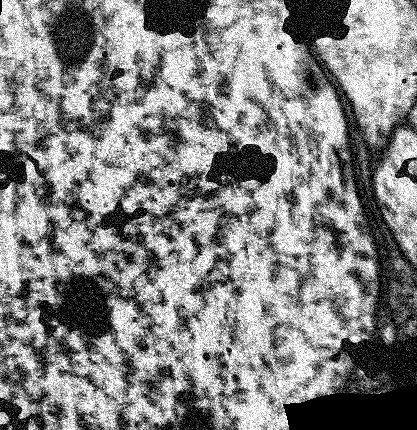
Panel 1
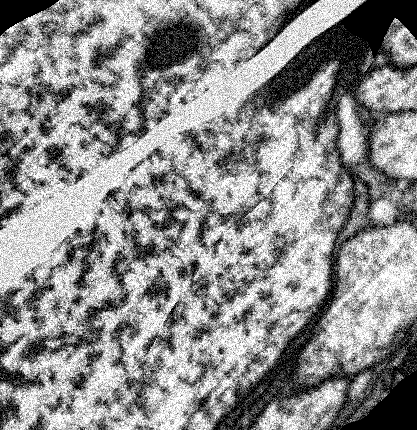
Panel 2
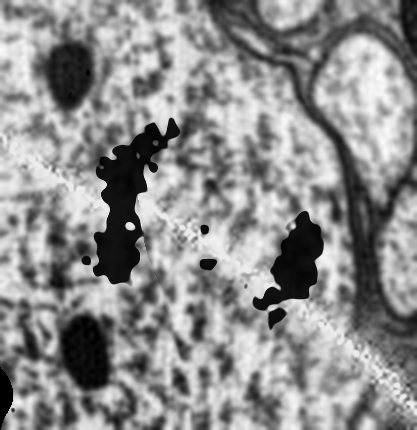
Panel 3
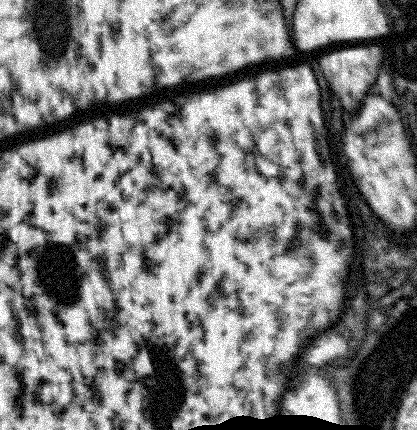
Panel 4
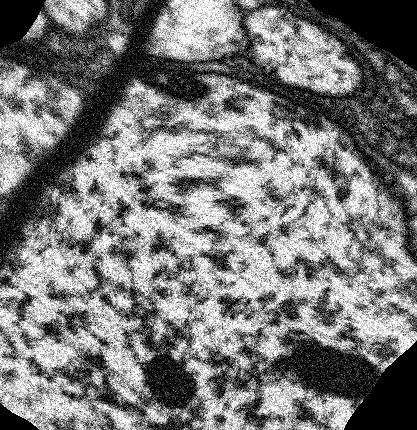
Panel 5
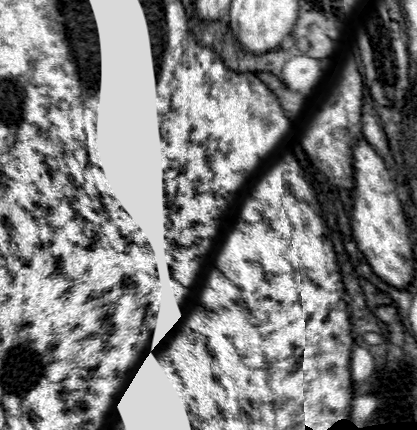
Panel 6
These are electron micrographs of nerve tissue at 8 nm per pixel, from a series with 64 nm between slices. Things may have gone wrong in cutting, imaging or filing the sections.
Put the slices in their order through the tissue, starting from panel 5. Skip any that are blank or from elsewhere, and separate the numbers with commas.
5, 4, 1, 3, 2, 6

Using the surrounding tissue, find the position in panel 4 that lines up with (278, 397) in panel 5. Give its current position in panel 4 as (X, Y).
(118, 392)

